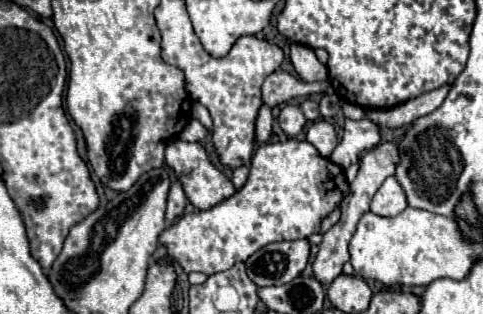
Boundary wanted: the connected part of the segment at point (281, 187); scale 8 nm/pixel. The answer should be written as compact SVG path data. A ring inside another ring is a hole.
M289 138L287 142L261 144L261 146L257 148L257 152L255 152L253 160L251 160L251 168L249 168L249 170L251 170L251 174L249 174L249 178L247 178L245 186L243 186L241 190L237 190L231 198L227 198L227 200L219 202L219 204L217 204L217 206L213 206L211 210L195 210L195 212L191 212L191 214L183 214L183 216L179 218L179 222L177 222L177 224L169 226L169 228L159 236L159 242L167 248L169 256L171 256L173 260L177 260L177 262L181 264L181 268L183 268L187 274L189 274L189 272L203 272L203 274L207 274L207 276L209 276L209 274L215 274L215 272L223 272L223 270L229 270L235 262L245 262L253 252L257 252L259 248L263 248L263 246L267 246L267 244L271 244L271 242L309 238L311 234L319 232L323 218L325 218L325 216L329 216L329 214L331 214L331 212L341 204L341 200L343 200L343 196L345 196L345 194L349 194L349 184L347 184L347 180L345 180L345 172L343 172L343 168L341 168L341 166L335 166L335 162L331 162L329 158L323 158L323 156L315 150L315 146L311 146L311 144L309 144L309 142L305 142L305 140Z

